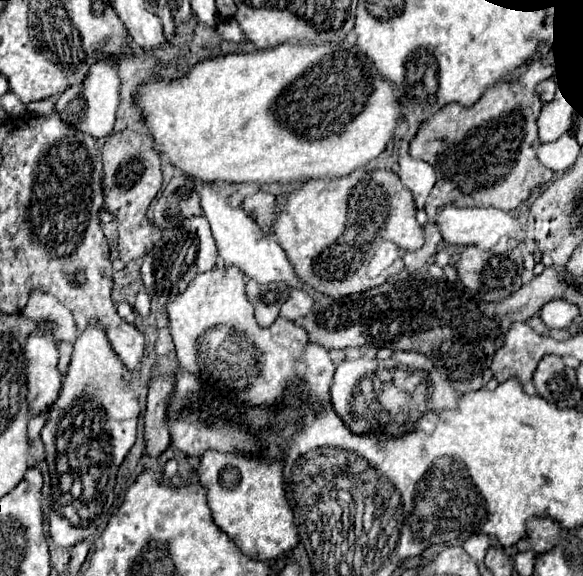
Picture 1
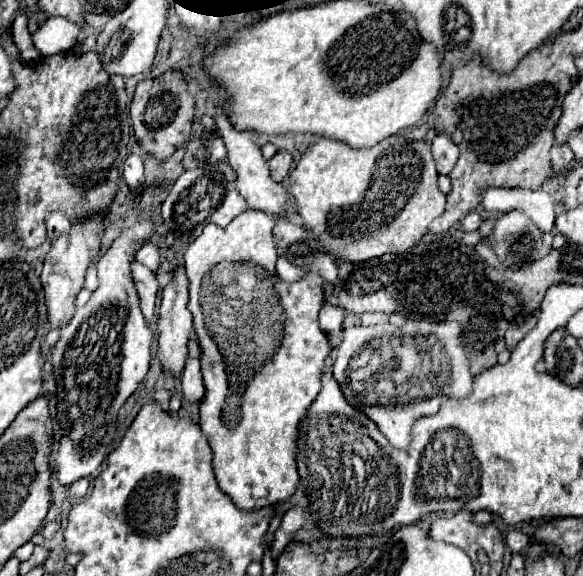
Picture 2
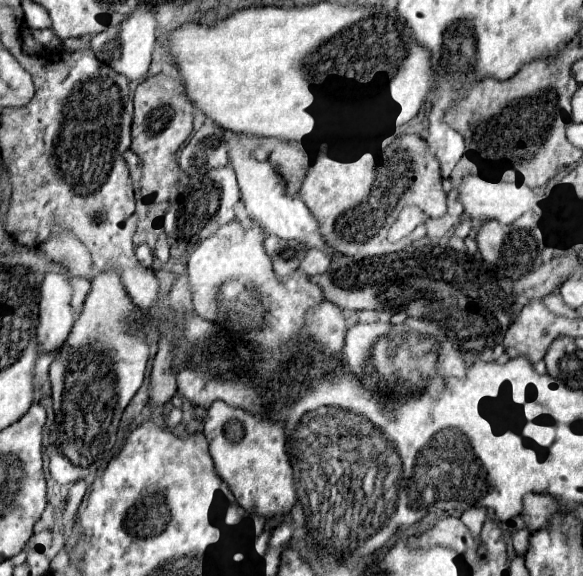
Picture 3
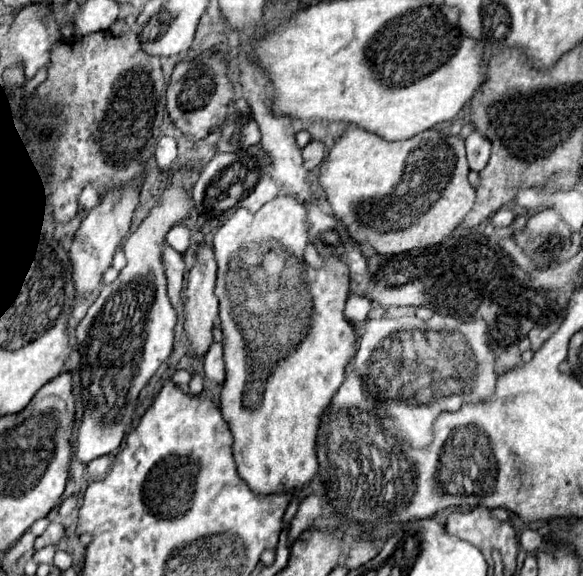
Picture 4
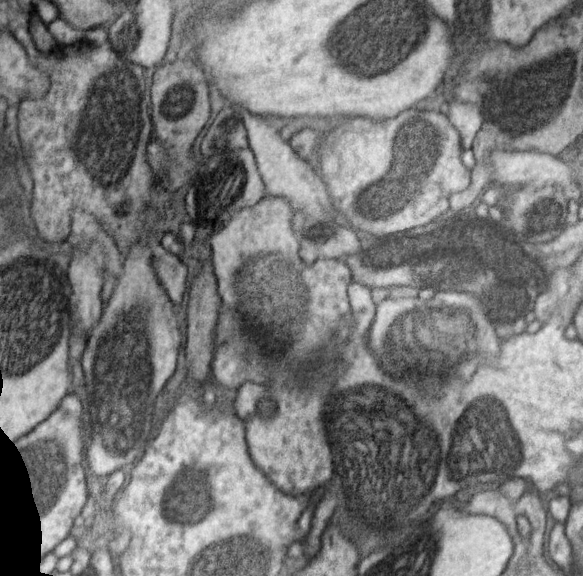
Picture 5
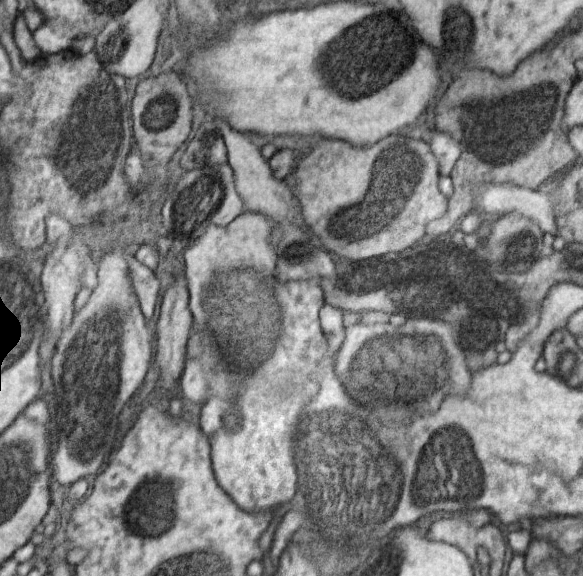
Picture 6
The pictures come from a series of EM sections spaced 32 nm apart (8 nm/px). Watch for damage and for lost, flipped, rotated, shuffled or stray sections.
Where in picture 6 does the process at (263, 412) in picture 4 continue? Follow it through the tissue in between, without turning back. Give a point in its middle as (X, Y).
(268, 337)

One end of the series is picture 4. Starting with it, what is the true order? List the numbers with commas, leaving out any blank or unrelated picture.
4, 2, 6, 5, 1, 3

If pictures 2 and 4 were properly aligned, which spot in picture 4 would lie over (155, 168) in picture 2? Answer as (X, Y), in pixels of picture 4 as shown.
(188, 150)

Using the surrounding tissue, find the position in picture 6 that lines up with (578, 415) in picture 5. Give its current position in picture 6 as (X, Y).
(543, 448)

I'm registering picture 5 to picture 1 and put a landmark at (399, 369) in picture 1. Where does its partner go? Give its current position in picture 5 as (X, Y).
(441, 309)

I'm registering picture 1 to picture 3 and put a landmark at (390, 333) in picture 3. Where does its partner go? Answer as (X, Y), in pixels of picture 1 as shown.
(377, 368)

